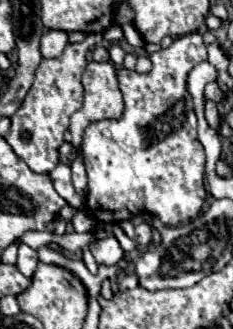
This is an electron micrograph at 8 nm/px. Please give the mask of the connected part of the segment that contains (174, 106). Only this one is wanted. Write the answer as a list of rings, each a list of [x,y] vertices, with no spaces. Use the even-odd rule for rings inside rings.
[[[191,32],[175,38],[167,50],[159,50],[149,58],[153,68],[147,74],[125,68],[117,70],[119,88],[125,98],[123,116],[93,122],[83,132],[81,156],[87,170],[87,210],[101,222],[121,222],[133,218],[137,212],[149,212],[165,226],[179,226],[195,218],[207,198],[203,182],[205,150],[197,138],[197,116],[187,90],[189,72],[207,60],[207,44],[199,32]]]

